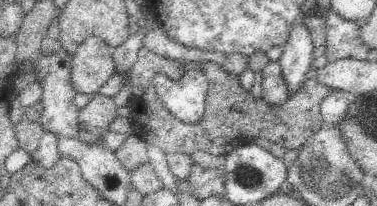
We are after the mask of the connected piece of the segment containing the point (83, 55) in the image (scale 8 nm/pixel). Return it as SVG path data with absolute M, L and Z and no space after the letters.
M91 35L73 55L72 85L77 94L97 95L115 74L112 48L103 39Z

